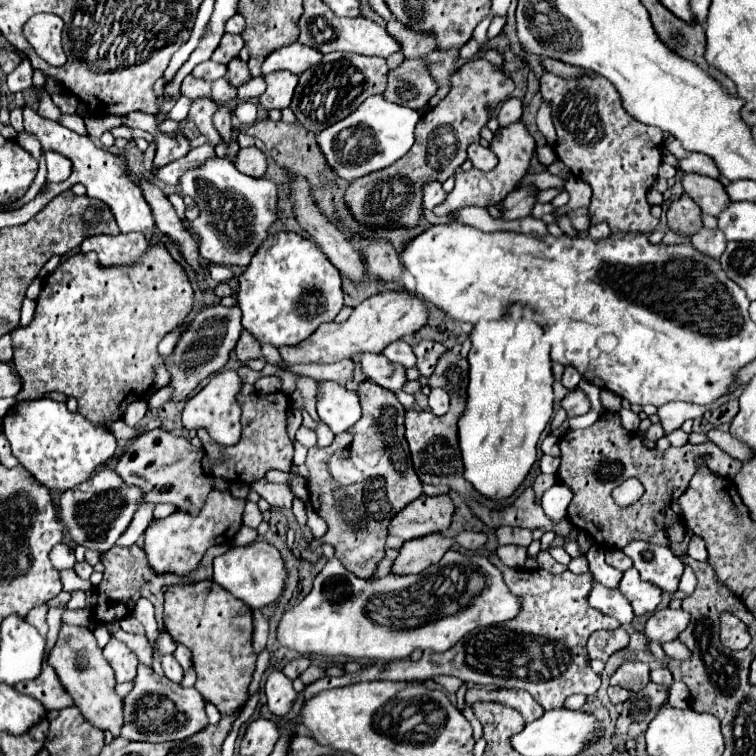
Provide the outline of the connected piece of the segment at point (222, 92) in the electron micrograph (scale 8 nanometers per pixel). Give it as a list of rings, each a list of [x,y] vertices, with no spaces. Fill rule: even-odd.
[[[220,78],[220,80],[212,82],[212,94],[210,94],[210,98],[216,104],[226,104],[226,102],[236,98],[236,88],[226,78]]]

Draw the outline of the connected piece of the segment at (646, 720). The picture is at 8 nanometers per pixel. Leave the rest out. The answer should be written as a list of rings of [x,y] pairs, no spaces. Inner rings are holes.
[[[648,682],[638,692],[638,704],[636,698],[626,700],[622,706],[622,714],[616,722],[616,734],[612,738],[612,744],[616,750],[624,750],[624,742],[628,738],[636,738],[642,732],[646,732],[648,724],[654,720],[656,712],[668,702],[668,688]]]

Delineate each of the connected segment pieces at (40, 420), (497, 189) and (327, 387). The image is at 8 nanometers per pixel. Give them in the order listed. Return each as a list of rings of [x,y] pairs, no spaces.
[[[50,398],[18,402],[4,416],[4,434],[12,444],[12,452],[18,462],[44,486],[50,490],[66,492],[82,484],[92,476],[92,472],[110,460],[116,450],[116,438],[108,428],[100,428],[80,416],[72,414],[64,402],[54,402]]]
[[[522,120],[498,130],[492,144],[490,144],[490,150],[500,160],[498,166],[492,172],[482,172],[482,170],[476,170],[476,168],[472,168],[470,172],[456,172],[454,190],[448,194],[444,204],[436,206],[434,214],[436,216],[446,216],[448,212],[464,208],[464,206],[496,206],[498,202],[502,202],[508,196],[508,192],[512,192],[518,186],[522,176],[526,174],[530,158],[534,154],[534,148],[536,148],[534,138],[532,138],[530,130],[526,128],[526,124]]]
[[[322,382],[320,392],[318,416],[334,434],[346,432],[360,420],[358,394],[342,388],[338,382]]]

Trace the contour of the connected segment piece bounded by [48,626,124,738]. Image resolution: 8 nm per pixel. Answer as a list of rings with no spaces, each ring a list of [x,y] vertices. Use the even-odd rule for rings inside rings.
[[[62,626],[56,646],[50,650],[48,664],[56,670],[62,686],[74,698],[74,704],[82,712],[86,720],[90,720],[96,728],[112,732],[114,738],[120,736],[120,728],[124,726],[124,698],[114,692],[116,678],[112,666],[104,660],[102,648],[96,644],[96,638],[90,628],[82,626]]]

